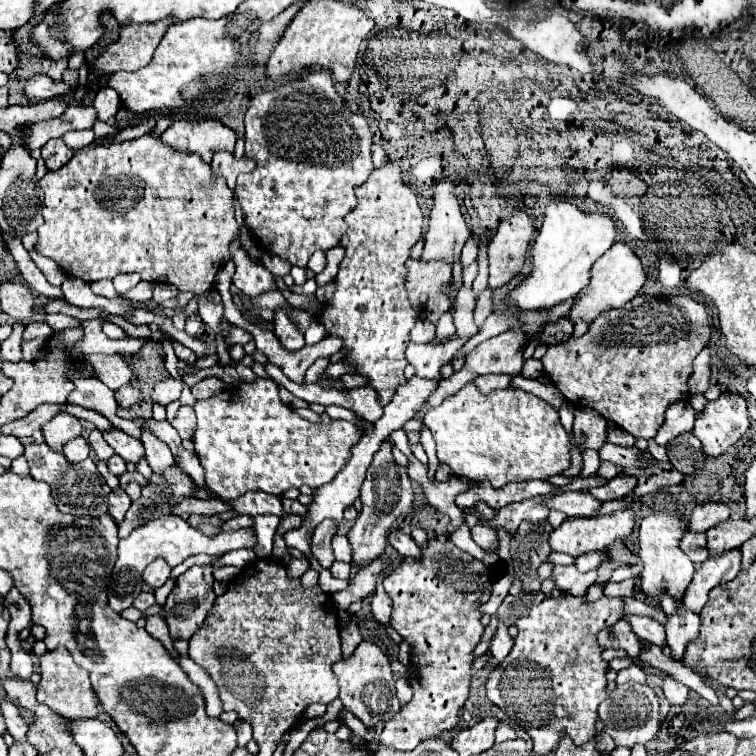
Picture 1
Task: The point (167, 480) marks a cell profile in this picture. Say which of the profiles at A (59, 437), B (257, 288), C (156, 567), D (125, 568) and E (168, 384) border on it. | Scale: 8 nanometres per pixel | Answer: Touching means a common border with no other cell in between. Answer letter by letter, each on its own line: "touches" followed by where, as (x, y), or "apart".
A: apart
B: apart
C: apart
D: touches (150, 520)
E: apart

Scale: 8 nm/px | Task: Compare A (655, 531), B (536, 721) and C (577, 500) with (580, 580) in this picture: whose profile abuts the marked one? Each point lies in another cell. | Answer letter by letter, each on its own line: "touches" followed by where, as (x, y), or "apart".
A: apart
B: touches (573, 594)
C: apart

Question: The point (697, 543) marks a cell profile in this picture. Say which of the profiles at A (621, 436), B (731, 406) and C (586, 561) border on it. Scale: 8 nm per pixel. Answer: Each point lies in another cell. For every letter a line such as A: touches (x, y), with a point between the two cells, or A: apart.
A: apart
B: apart
C: apart

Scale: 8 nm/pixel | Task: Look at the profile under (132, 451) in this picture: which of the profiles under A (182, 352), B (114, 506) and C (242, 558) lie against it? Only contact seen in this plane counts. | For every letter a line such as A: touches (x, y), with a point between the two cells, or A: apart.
A: apart
B: apart
C: apart

